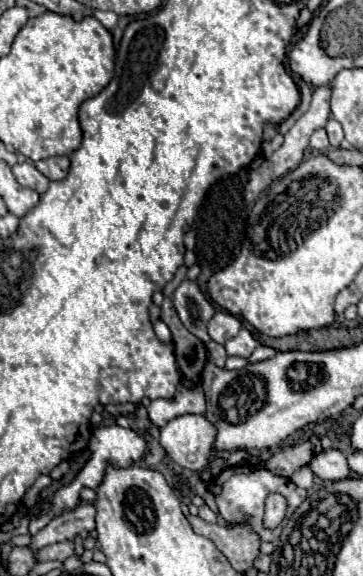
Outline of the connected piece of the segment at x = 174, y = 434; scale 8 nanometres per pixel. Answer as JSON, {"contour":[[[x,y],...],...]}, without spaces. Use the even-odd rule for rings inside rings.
{"contour":[[[180,415],[180,417],[174,417],[172,421],[168,421],[160,429],[160,443],[166,449],[168,457],[172,461],[176,461],[178,465],[182,465],[190,471],[196,471],[200,475],[200,479],[206,483],[212,477],[217,477],[227,467],[226,459],[222,457],[212,459],[214,439],[216,439],[216,427],[212,427],[212,423],[208,423],[208,419],[204,415]]]}

